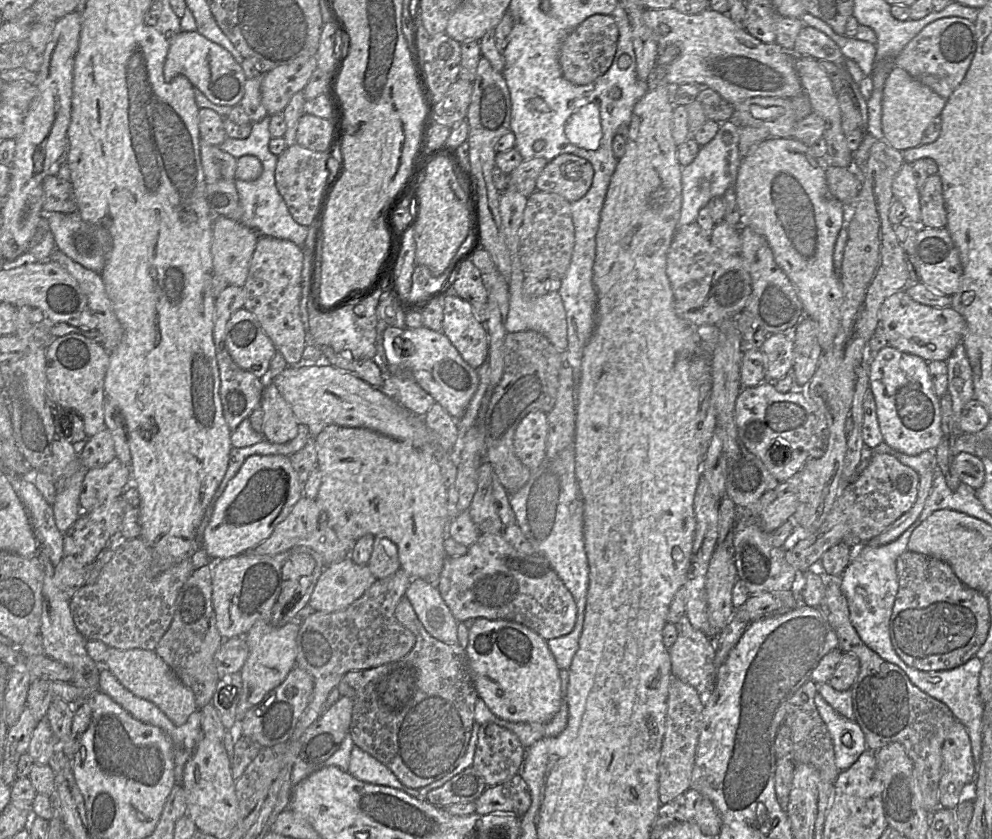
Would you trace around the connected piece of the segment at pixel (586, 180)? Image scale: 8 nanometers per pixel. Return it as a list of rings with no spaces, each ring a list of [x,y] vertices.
[[[563,153],[547,163],[537,178],[536,189],[556,193],[569,202],[581,199],[594,177],[592,164],[585,158]]]

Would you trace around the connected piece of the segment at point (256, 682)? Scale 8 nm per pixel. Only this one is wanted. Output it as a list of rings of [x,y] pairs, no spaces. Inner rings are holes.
[[[257,621],[245,635],[244,638],[249,648],[249,655],[240,671],[243,691],[236,710],[236,721],[229,729],[235,741],[242,737],[239,722],[243,720],[246,713],[253,706],[259,704],[271,690],[278,687],[296,665],[296,639],[300,626],[301,624],[293,621],[280,627],[272,626],[264,621]]]

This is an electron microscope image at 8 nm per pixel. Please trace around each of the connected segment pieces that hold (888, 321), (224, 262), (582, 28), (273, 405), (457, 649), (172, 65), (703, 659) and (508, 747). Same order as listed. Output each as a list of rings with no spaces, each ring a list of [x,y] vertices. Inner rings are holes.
[[[904,290],[883,301],[878,310],[878,320],[888,346],[918,356],[926,362],[946,361],[953,349],[962,342],[966,331],[963,317],[953,308],[920,304],[912,300]]]
[[[214,216],[211,243],[213,273],[222,276],[229,285],[243,287],[259,236],[263,235],[241,222]]]
[[[594,14],[586,18],[562,44],[559,62],[564,78],[575,85],[586,85],[606,73],[616,53],[618,36],[612,15]]]
[[[264,381],[261,397],[263,411],[263,437],[274,444],[284,444],[298,434],[298,421],[278,389],[272,382]]]
[[[405,596],[398,602],[394,617],[415,636],[413,648],[397,661],[347,672],[337,689],[353,703],[349,733],[354,745],[389,768],[403,785],[419,790],[452,772],[463,759],[473,729],[478,695],[465,650],[458,643],[449,645],[430,636]]]
[[[197,31],[177,34],[171,43],[163,66],[165,81],[171,81],[178,75],[185,76],[193,87],[217,105],[236,106],[244,95],[244,72],[232,55],[222,46],[208,40]]]
[[[687,615],[675,624],[678,631],[676,642],[669,648],[671,672],[674,677],[694,687],[705,697],[716,685],[716,645],[705,633],[695,629]]]
[[[495,723],[480,725],[473,767],[488,787],[513,778],[522,767],[526,749],[510,730]]]

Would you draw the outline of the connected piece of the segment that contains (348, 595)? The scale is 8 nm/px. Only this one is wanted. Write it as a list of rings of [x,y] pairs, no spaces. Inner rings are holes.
[[[347,557],[325,567],[308,605],[315,612],[342,611],[360,598],[375,581],[367,565],[357,565]]]

